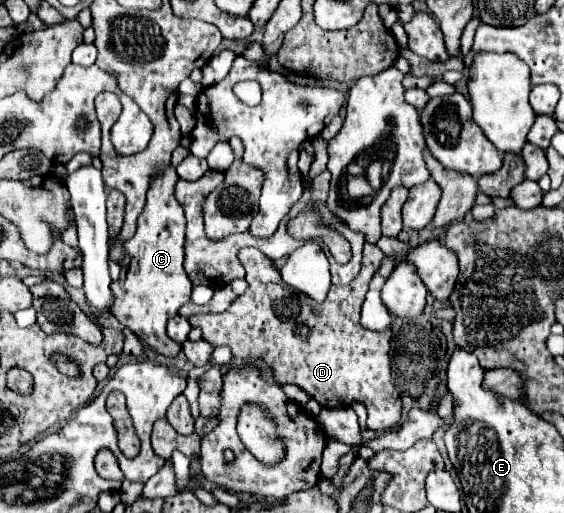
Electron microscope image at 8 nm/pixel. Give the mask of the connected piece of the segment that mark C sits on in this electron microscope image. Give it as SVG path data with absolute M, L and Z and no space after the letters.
M170 165L162 175L156 175L150 181L150 191L146 195L146 207L138 217L136 235L124 243L124 259L120 261L122 279L118 287L112 287L116 297L112 313L126 325L142 343L152 351L176 357L182 349L180 343L172 341L166 335L166 321L178 313L182 305L190 301L192 281L184 271L184 211L174 197L174 187L178 181L176 169Z

